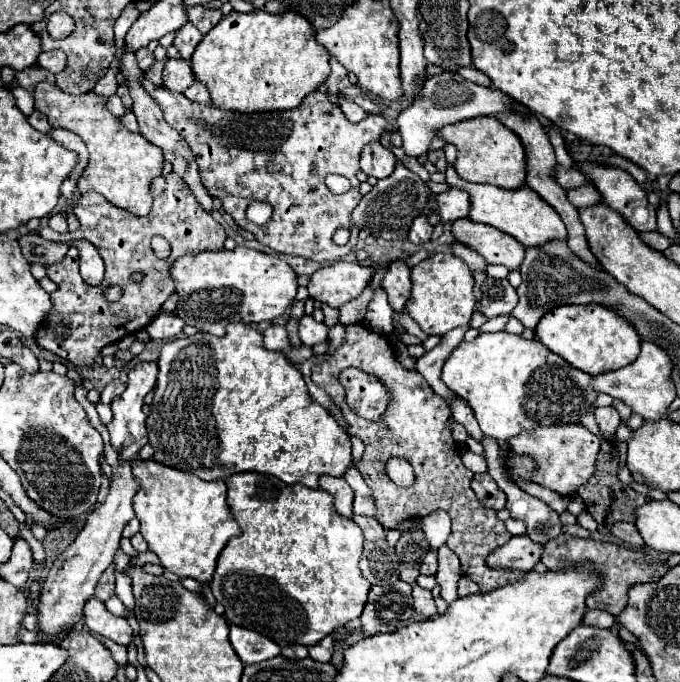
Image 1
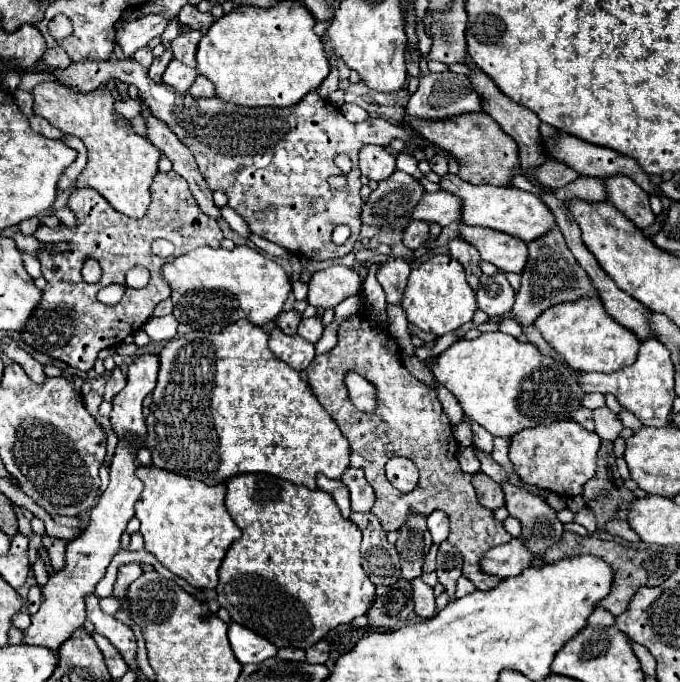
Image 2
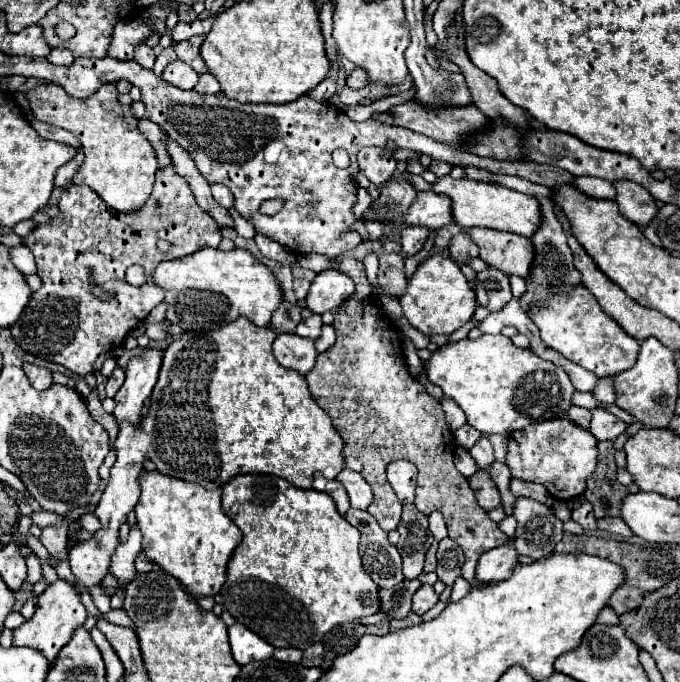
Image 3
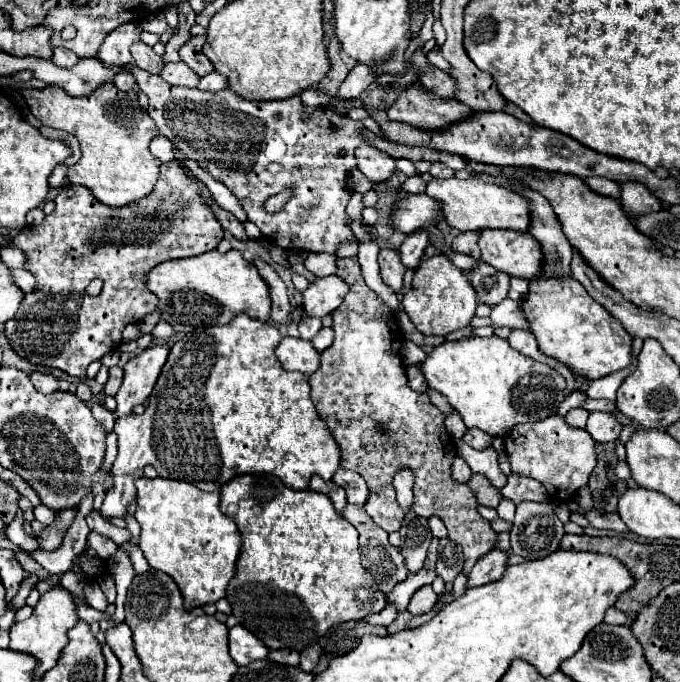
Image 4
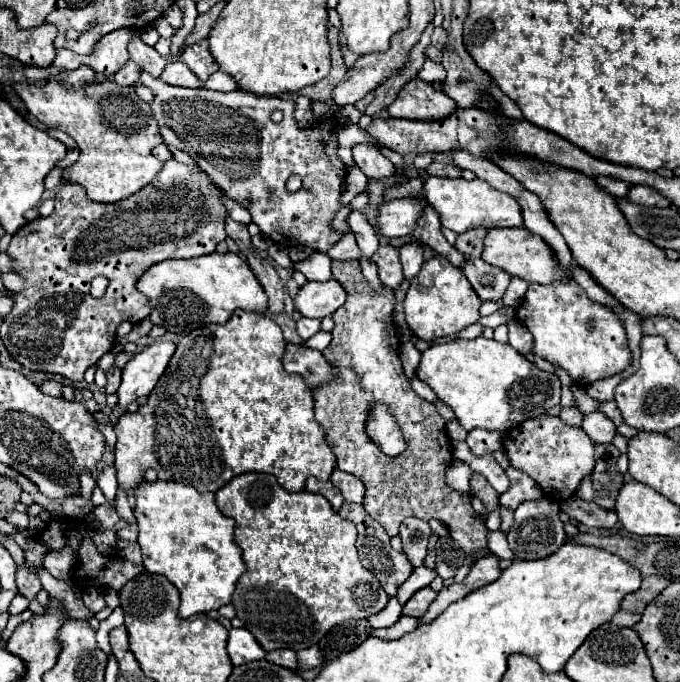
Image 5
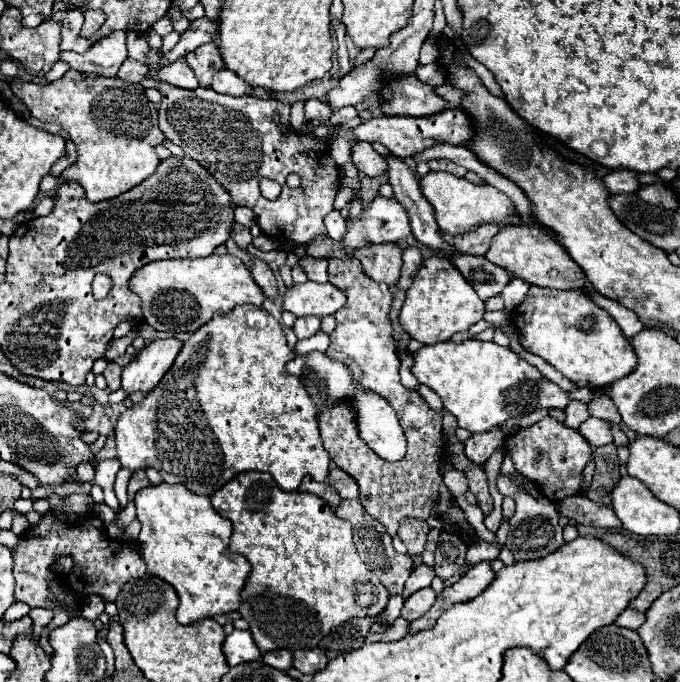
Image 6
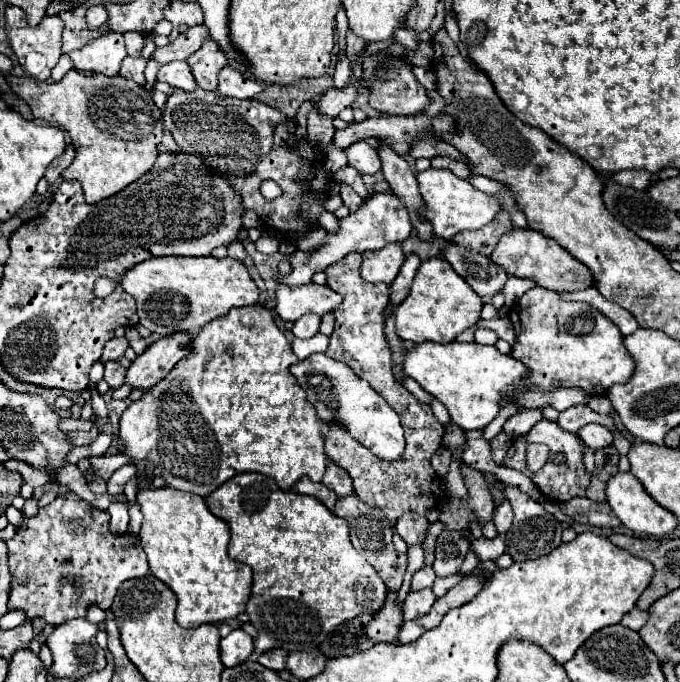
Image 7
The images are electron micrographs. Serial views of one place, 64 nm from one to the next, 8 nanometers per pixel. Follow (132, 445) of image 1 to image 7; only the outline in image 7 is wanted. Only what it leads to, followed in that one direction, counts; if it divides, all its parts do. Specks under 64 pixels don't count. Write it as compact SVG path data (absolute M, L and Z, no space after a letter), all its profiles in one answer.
M186 332L160 338L132 362L126 374L126 382L142 390L152 388L190 352L190 346L192 338Z

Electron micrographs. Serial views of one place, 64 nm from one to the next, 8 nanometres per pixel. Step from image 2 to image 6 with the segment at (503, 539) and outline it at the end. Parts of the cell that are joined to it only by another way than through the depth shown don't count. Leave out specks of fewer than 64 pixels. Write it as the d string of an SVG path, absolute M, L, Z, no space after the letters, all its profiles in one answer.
M354 256L344 258L330 258L328 264L328 282L334 284L338 290L346 294L346 304L334 314L336 316L336 330L330 334L330 346L326 356L338 360L350 368L354 380L362 384L366 390L372 390L386 398L390 406L396 410L402 430L408 440L406 458L398 462L386 462L378 458L364 440L360 440L356 430L356 420L352 410L346 404L332 402L330 408L320 412L320 434L324 440L324 448L330 454L332 462L348 472L360 490L360 504L366 512L380 520L390 536L396 536L398 524L404 518L420 518L426 520L430 516L448 518L462 530L466 540L476 538L474 528L468 524L466 514L456 506L454 500L440 500L442 488L442 472L440 472L440 458L444 456L444 440L442 440L442 416L434 412L426 400L412 390L406 390L400 384L400 358L398 348L392 338L390 326L390 304L392 292L386 284L378 284L370 280L362 272L362 264Z

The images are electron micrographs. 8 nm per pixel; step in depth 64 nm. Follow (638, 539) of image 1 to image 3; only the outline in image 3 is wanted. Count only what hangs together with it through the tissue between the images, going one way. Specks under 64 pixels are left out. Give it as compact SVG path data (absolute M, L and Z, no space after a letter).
M618 516L598 518L596 524L598 524L600 530L606 530L606 532L610 532L610 534L620 534L620 536L624 536L624 538L630 538L630 536L632 536L632 530L630 530L630 528L624 524L624 520L618 518Z

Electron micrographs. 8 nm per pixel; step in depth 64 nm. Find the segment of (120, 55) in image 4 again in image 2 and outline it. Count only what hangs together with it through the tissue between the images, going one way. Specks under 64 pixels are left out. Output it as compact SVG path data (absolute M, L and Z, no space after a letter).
M148 14L122 24L116 30L116 44L122 48L124 58L132 58L134 52L148 46L152 38L162 36L166 24L168 24L168 18L162 18L158 14Z

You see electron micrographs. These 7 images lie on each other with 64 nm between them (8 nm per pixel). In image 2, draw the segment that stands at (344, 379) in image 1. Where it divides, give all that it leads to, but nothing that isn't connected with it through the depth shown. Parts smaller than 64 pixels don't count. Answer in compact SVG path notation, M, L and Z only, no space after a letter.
M350 372L346 376L346 386L350 392L352 404L362 412L374 412L376 410L376 390L372 384L368 384L366 378L362 378L356 372Z

